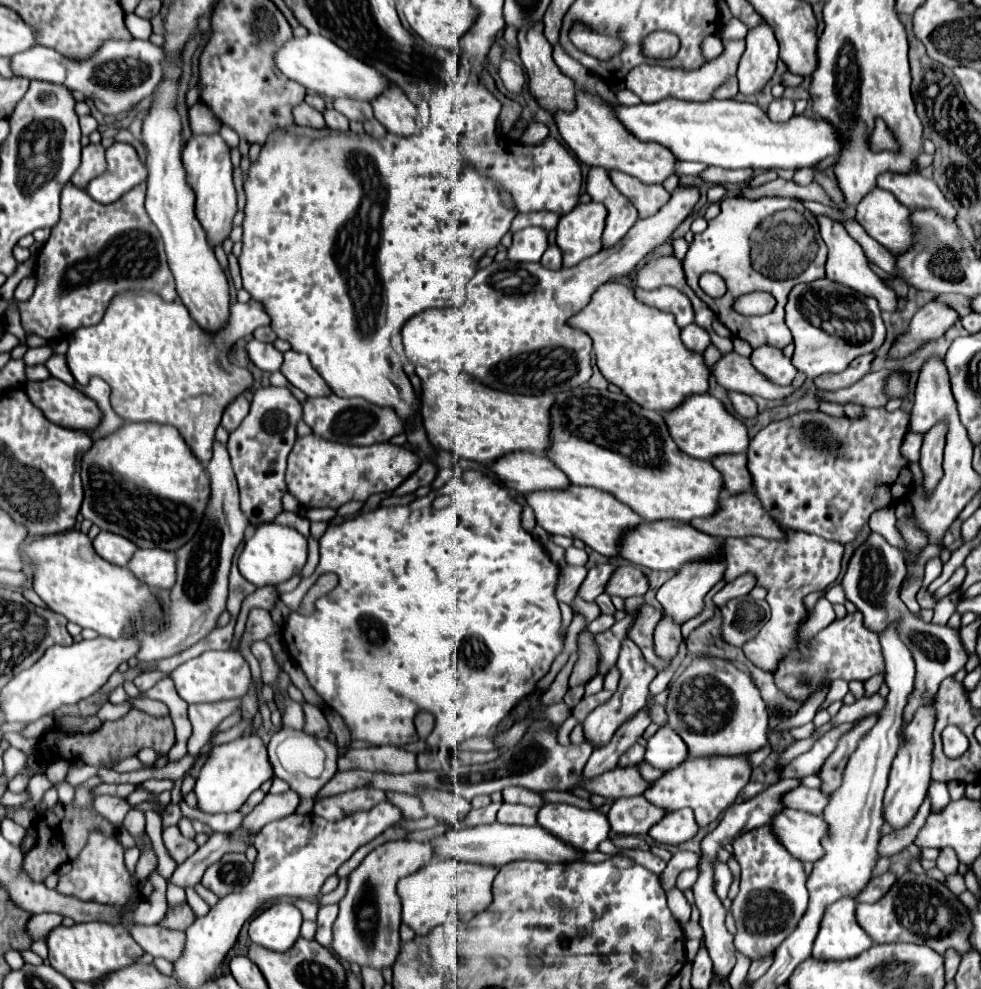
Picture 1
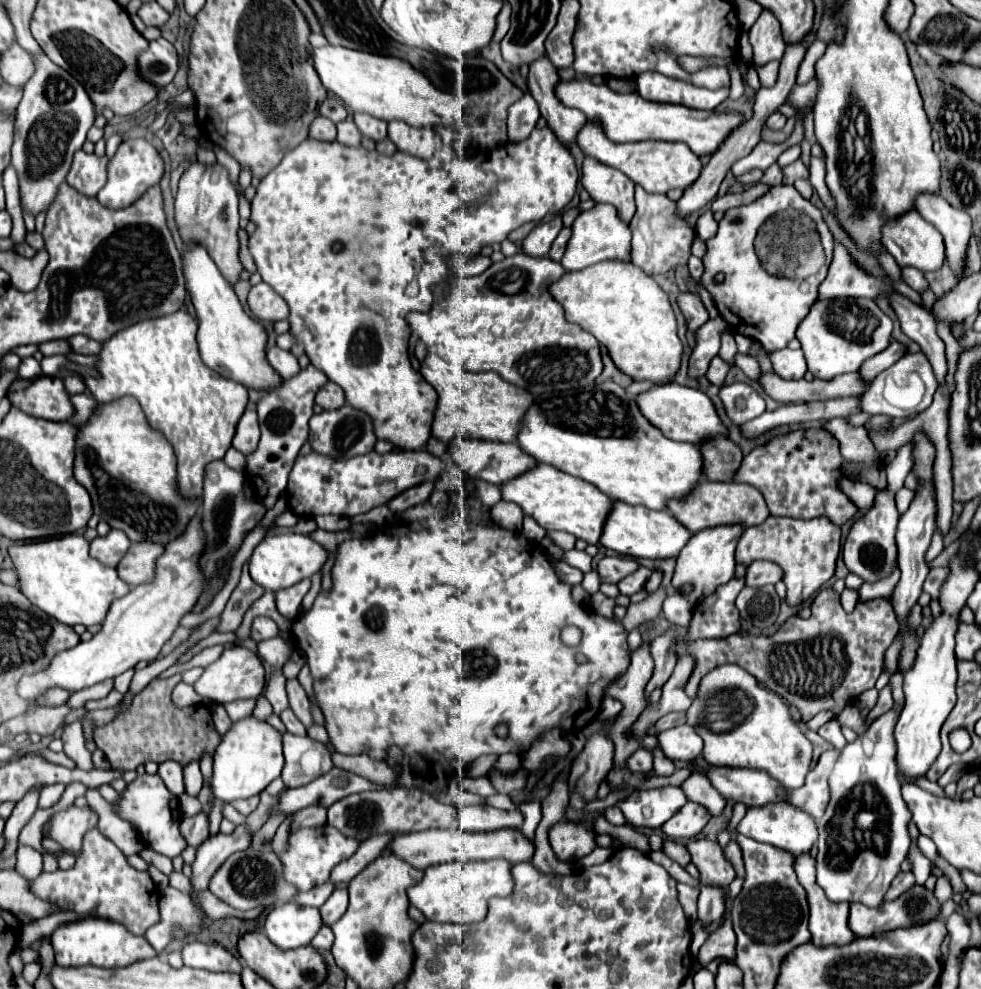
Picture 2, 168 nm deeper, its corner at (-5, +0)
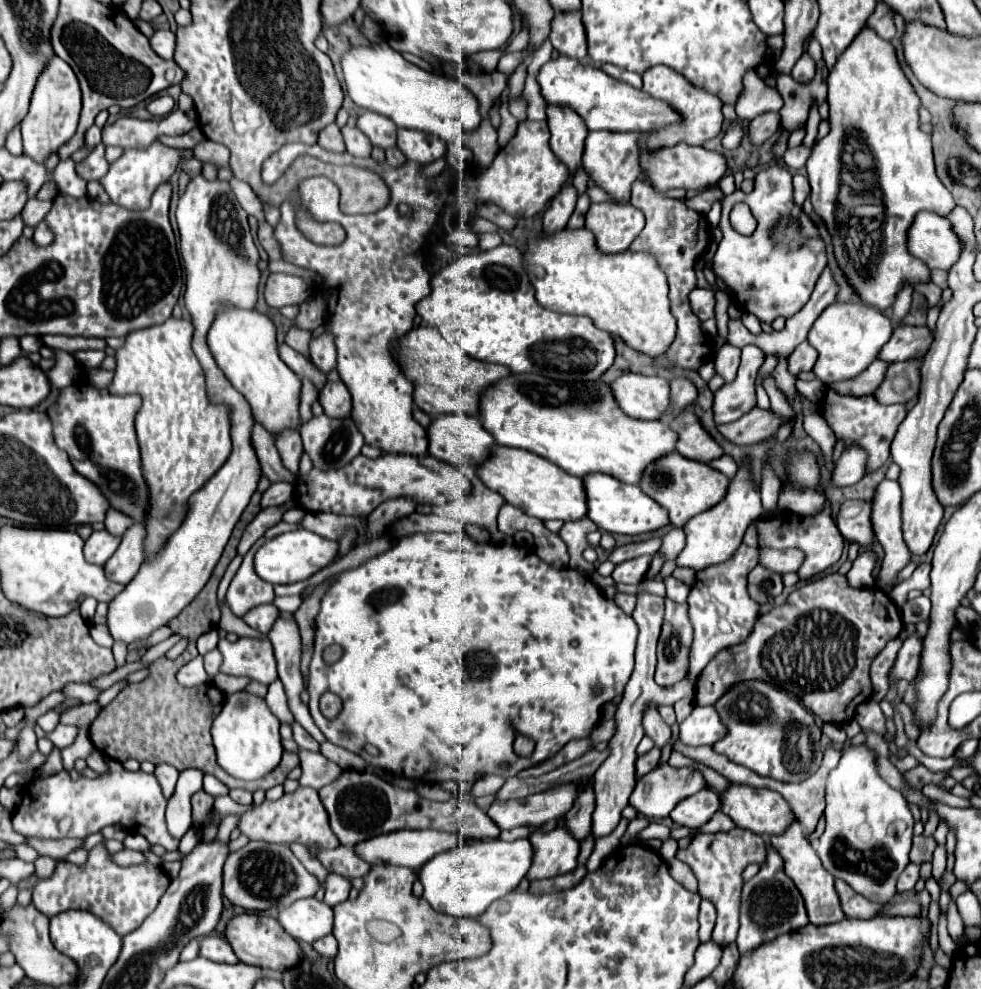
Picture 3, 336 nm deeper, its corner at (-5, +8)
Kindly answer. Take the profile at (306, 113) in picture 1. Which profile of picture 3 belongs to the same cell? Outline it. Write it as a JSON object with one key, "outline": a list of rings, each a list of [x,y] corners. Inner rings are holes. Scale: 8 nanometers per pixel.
{"outline":[[[333,122],[333,124],[329,124],[329,126],[325,126],[325,128],[319,132],[317,142],[319,142],[323,148],[333,150],[333,152],[343,152],[343,150],[345,150],[341,130],[339,130],[339,126],[337,126],[335,122]]]}

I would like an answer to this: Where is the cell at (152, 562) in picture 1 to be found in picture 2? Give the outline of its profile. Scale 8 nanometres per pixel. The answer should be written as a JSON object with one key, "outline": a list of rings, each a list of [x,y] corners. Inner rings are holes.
{"outline":[[[131,544],[125,558],[117,564],[117,574],[121,580],[125,580],[129,586],[145,584],[153,578],[153,568],[157,556],[161,556],[163,546],[161,544]]]}

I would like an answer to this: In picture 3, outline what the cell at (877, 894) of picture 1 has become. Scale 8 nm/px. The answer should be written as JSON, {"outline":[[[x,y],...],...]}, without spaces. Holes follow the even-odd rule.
{"outline":[[[907,864],[907,868],[901,872],[899,880],[897,880],[897,892],[907,892],[915,888],[915,882],[919,878],[919,866],[917,864]]]}

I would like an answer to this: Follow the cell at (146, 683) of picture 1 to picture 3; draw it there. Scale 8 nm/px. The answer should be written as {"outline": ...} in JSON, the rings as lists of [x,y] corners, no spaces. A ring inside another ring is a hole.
{"outline":[[[218,648],[208,652],[203,656],[205,668],[209,677],[213,679],[219,673],[219,666],[222,664],[222,655]]]}

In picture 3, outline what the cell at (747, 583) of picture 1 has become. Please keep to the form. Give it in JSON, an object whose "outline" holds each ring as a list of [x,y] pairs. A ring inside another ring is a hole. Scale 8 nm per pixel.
{"outline":[[[763,548],[759,552],[759,564],[763,568],[769,568],[773,572],[795,572],[801,566],[803,560],[803,552],[799,550],[769,550]]]}

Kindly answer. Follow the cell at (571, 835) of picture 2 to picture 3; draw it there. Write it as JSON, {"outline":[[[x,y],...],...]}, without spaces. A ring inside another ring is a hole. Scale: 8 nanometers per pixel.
{"outline":[[[565,826],[545,834],[535,832],[529,836],[529,842],[533,844],[533,864],[527,872],[529,880],[565,874],[577,866],[581,844]]]}

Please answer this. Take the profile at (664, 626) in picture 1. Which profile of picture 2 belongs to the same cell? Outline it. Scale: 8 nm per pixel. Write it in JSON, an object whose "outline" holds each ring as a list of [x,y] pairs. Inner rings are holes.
{"outline":[[[671,594],[663,602],[663,616],[673,626],[689,626],[689,620],[691,620],[691,604],[683,596]]]}

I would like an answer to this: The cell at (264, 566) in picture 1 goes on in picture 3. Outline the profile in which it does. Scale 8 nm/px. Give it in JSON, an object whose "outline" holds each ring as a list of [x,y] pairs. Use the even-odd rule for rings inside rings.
{"outline":[[[293,530],[267,540],[255,554],[255,572],[269,584],[293,584],[307,580],[337,556],[337,542],[309,530]]]}

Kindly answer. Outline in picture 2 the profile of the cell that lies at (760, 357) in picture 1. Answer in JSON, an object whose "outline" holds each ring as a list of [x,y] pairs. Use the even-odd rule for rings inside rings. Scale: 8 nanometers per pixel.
{"outline":[[[783,348],[771,354],[771,362],[775,372],[785,380],[801,380],[807,372],[807,362],[801,350]]]}

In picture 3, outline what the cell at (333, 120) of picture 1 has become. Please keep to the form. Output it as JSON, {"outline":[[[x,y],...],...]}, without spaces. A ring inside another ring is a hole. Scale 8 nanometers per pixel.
{"outline":[[[347,124],[345,128],[341,128],[341,134],[343,134],[343,140],[345,140],[347,152],[351,152],[353,156],[367,158],[371,154],[371,144],[369,144],[369,140],[365,140],[365,134],[359,128]]]}

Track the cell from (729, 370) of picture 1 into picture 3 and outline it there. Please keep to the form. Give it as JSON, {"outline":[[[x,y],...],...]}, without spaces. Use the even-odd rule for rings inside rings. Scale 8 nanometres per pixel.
{"outline":[[[875,360],[859,376],[849,378],[849,380],[841,380],[837,384],[827,384],[827,388],[833,390],[833,392],[841,392],[841,396],[865,396],[865,394],[873,394],[873,390],[881,384],[887,366],[889,364],[883,362],[883,360]]]}

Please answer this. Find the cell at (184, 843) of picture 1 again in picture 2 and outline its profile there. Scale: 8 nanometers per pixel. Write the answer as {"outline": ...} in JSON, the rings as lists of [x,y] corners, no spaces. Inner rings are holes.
{"outline":[[[199,812],[195,816],[183,818],[181,834],[183,834],[183,838],[187,840],[189,846],[197,848],[209,836],[209,818],[207,818],[207,814]]]}

